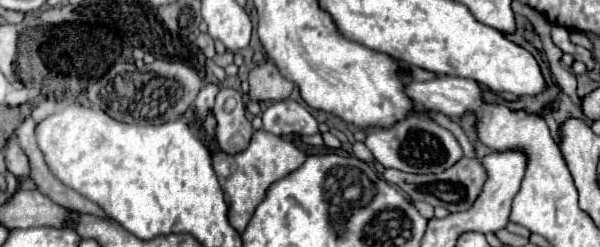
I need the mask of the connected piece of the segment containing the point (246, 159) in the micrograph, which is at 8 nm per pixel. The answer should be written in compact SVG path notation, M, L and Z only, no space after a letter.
M254 131L252 141L246 151L238 155L226 155L214 145L216 153L212 155L214 171L218 175L220 187L224 191L224 199L228 203L228 219L234 229L244 229L250 221L250 215L254 215L254 207L262 203L262 195L266 195L266 187L270 183L276 183L278 179L284 179L290 175L290 171L296 171L306 161L306 155L290 141L284 141L282 137L270 135L268 131Z

